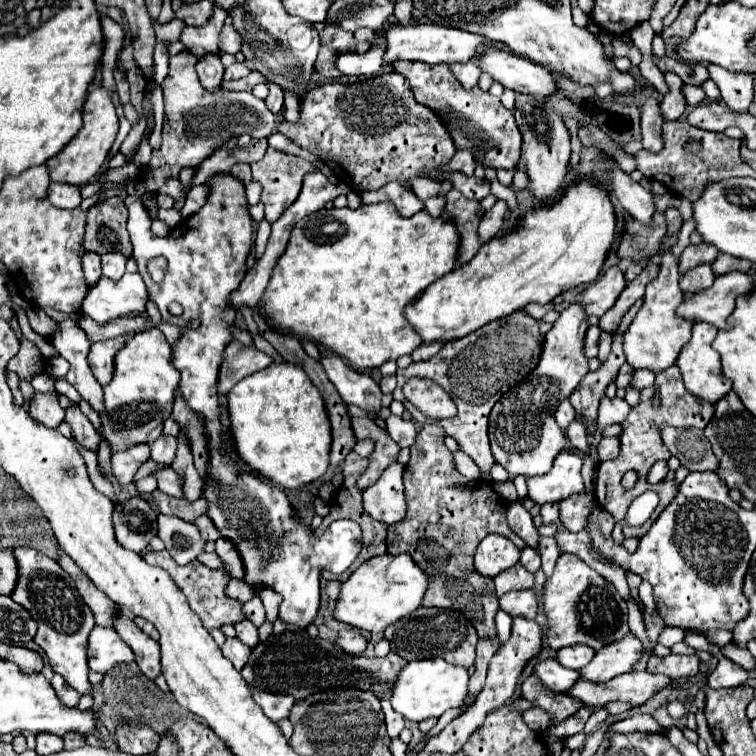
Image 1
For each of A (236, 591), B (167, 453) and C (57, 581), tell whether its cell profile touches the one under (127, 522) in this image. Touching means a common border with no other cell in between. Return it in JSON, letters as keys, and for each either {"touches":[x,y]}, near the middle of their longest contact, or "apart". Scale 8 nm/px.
{"A":"apart","B":"apart","C":"apart"}

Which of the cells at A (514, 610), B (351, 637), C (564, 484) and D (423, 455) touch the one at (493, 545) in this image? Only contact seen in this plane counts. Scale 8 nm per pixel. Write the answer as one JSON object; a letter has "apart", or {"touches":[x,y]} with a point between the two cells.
{"A":"apart","B":"apart","C":"apart","D":{"touches":[478,544]}}

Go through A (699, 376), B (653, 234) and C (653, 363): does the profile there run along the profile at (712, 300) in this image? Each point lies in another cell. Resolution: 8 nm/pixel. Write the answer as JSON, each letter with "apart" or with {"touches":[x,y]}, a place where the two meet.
{"A":{"touches":[706,323]},"B":"apart","C":{"touches":[678,314]}}

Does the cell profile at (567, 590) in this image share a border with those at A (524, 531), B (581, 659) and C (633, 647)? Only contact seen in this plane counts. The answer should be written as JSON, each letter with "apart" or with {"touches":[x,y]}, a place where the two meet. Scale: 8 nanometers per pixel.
{"A":"apart","B":{"touches":[577,643]},"C":{"touches":[612,642]}}

